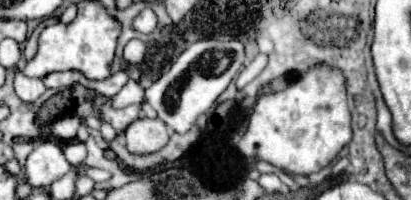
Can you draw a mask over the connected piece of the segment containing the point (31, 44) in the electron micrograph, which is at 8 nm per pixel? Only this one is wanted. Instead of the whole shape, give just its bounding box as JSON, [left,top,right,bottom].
[23,26,43,60]

